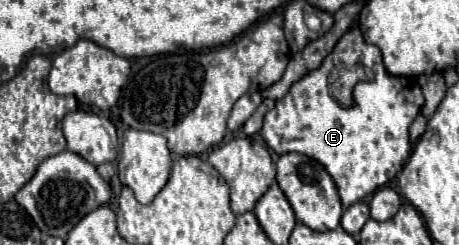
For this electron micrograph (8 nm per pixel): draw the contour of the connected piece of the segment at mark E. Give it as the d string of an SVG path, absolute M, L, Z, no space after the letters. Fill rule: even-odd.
M353 26L337 42L337 46L327 56L327 60L321 64L321 68L309 72L297 84L293 84L293 88L275 104L275 108L265 114L261 136L267 142L267 146L273 148L277 154L301 152L301 154L311 156L313 160L321 162L327 168L327 172L331 174L331 178L335 180L335 184L337 184L341 204L351 206L351 204L359 202L361 198L373 194L377 188L381 188L383 184L387 184L389 180L393 180L401 172L403 164L407 162L407 158L411 154L409 126L415 120L415 116L421 112L421 108L423 108L423 94L421 94L421 88L419 88L417 80L407 78L407 76L387 74L385 68L383 68L383 62L381 62L379 48L371 46L371 44L365 44L365 40L361 36L361 30L357 26ZM341 64L345 64L345 66L363 64L363 66L371 68L373 74L375 74L369 82L359 82L355 86L353 106L349 106L349 108L341 106L329 94L329 68L337 68Z

